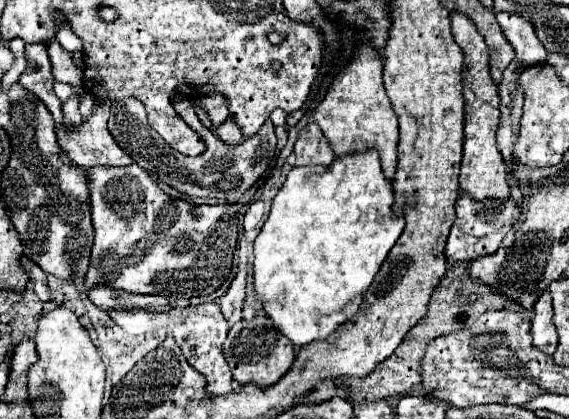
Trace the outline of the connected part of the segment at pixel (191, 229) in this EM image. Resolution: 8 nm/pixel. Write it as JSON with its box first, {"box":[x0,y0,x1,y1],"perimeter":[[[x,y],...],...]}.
{"box":[18,43,238,297],"perimeter":[[[40,43],[26,45],[26,61],[28,67],[20,75],[18,85],[32,91],[54,115],[56,131],[62,149],[66,155],[80,167],[86,169],[88,175],[88,191],[90,191],[90,207],[92,207],[92,225],[94,225],[94,247],[90,255],[90,267],[86,273],[84,287],[96,287],[96,283],[104,283],[106,287],[116,287],[128,293],[144,293],[144,295],[168,295],[168,297],[196,297],[210,295],[216,291],[230,275],[232,269],[232,253],[238,241],[238,217],[234,205],[192,205],[180,199],[172,199],[166,195],[158,183],[154,183],[144,169],[140,169],[132,159],[116,145],[112,135],[108,133],[106,121],[110,117],[111,101],[95,99],[92,115],[82,127],[76,131],[68,131],[62,125],[62,105],[53,91],[52,67],[48,59],[48,51]]]}

